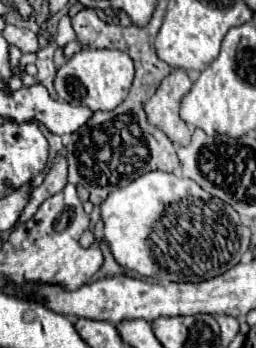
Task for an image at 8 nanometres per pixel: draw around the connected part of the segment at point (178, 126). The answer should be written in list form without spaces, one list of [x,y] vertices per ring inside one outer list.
[[[176,69],[172,75],[164,79],[164,83],[158,87],[158,91],[150,97],[150,101],[144,105],[146,117],[150,125],[160,127],[168,139],[176,145],[188,145],[190,143],[190,129],[180,119],[178,109],[182,97],[190,91],[192,83],[184,69]]]

